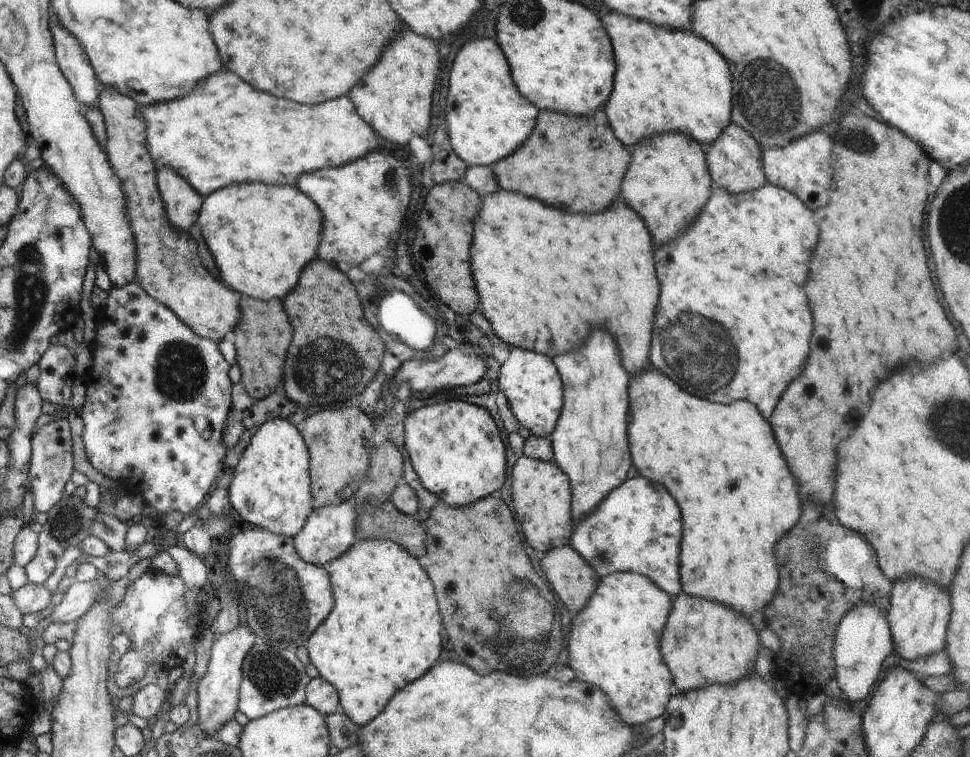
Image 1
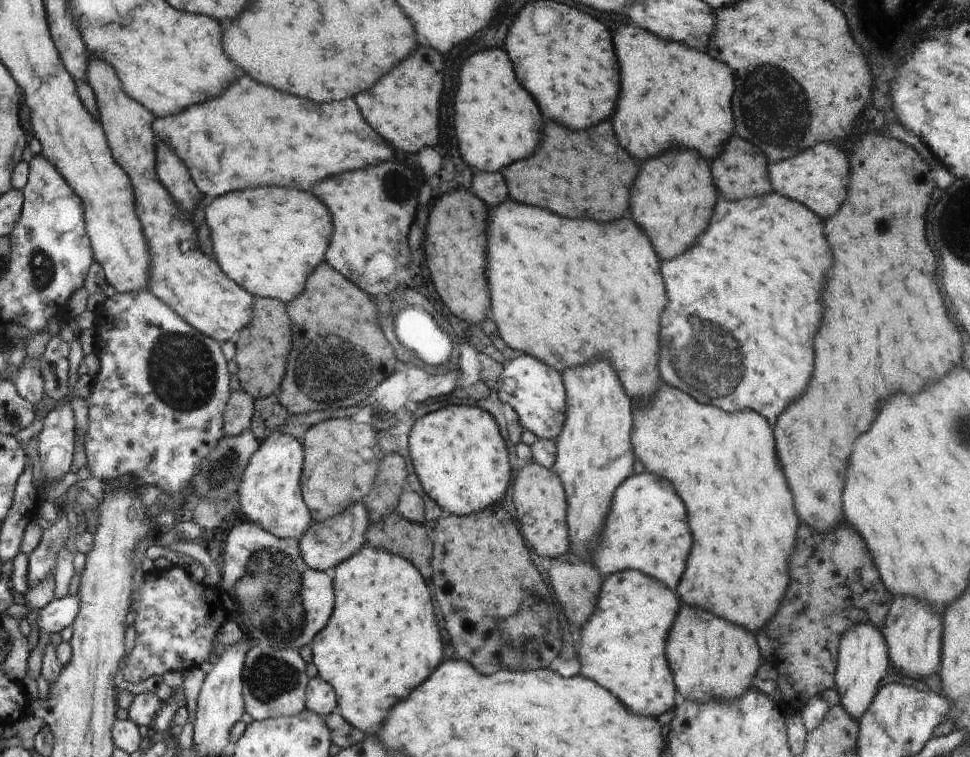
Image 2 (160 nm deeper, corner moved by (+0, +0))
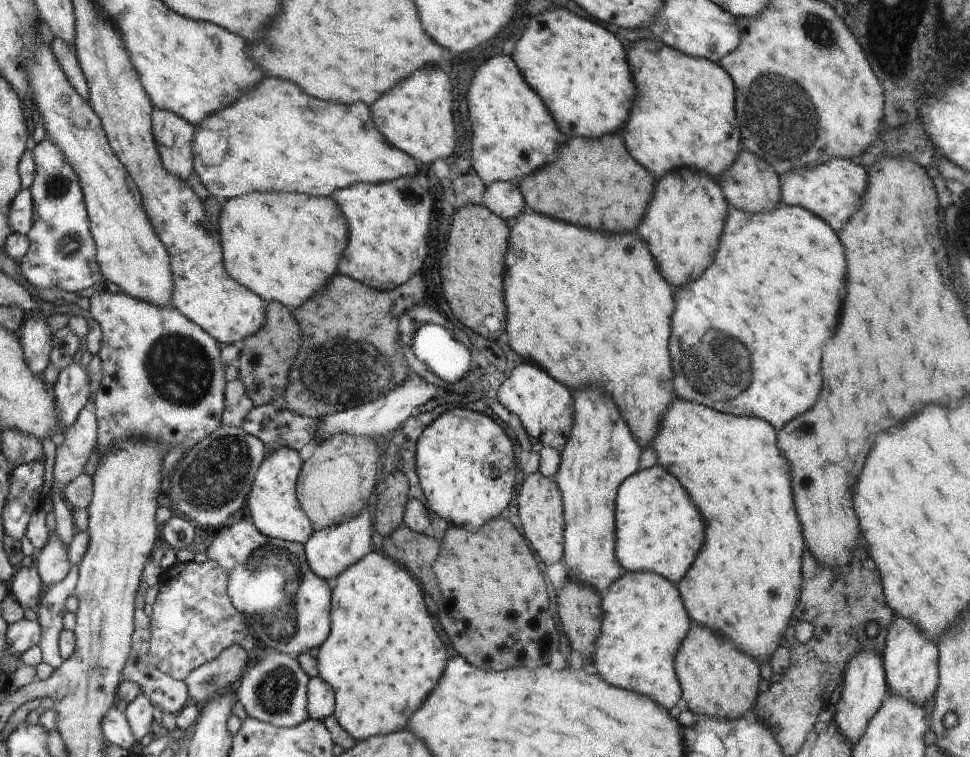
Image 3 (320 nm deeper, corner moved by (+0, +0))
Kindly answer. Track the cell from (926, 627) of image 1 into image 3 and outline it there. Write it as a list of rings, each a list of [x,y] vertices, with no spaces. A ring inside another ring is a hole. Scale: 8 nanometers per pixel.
[[[895,616],[887,630],[882,661],[887,686],[896,696],[923,707],[935,695],[939,681],[939,648],[911,621]]]

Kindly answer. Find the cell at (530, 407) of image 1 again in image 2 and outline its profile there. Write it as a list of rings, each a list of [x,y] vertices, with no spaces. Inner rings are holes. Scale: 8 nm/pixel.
[[[522,355],[510,360],[497,380],[496,390],[501,402],[509,404],[514,409],[519,416],[521,425],[538,438],[555,440],[562,431],[567,414],[566,386],[563,384],[562,374],[544,361],[530,355]]]

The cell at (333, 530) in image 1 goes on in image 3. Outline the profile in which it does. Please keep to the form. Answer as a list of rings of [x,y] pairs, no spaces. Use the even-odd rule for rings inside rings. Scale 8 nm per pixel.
[[[370,506],[368,509],[363,508],[357,517],[349,521],[337,524],[332,528],[317,530],[315,535],[303,544],[308,564],[313,572],[323,577],[324,580],[336,578],[370,552],[370,546],[372,546],[372,522],[368,516],[370,510],[372,510]]]

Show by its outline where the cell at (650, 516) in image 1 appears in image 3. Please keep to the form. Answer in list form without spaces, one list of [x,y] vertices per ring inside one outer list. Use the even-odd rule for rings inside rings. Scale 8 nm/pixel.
[[[658,464],[636,472],[620,488],[620,512],[615,512],[615,523],[620,528],[620,544],[615,544],[615,555],[620,556],[624,570],[662,574],[674,584],[684,578],[704,544],[702,514],[678,480]]]

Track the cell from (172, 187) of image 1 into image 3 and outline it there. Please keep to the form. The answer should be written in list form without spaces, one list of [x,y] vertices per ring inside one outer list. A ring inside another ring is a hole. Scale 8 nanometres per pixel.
[[[155,106],[151,114],[154,142],[163,165],[187,179],[194,170],[194,140],[197,129],[183,117]]]

